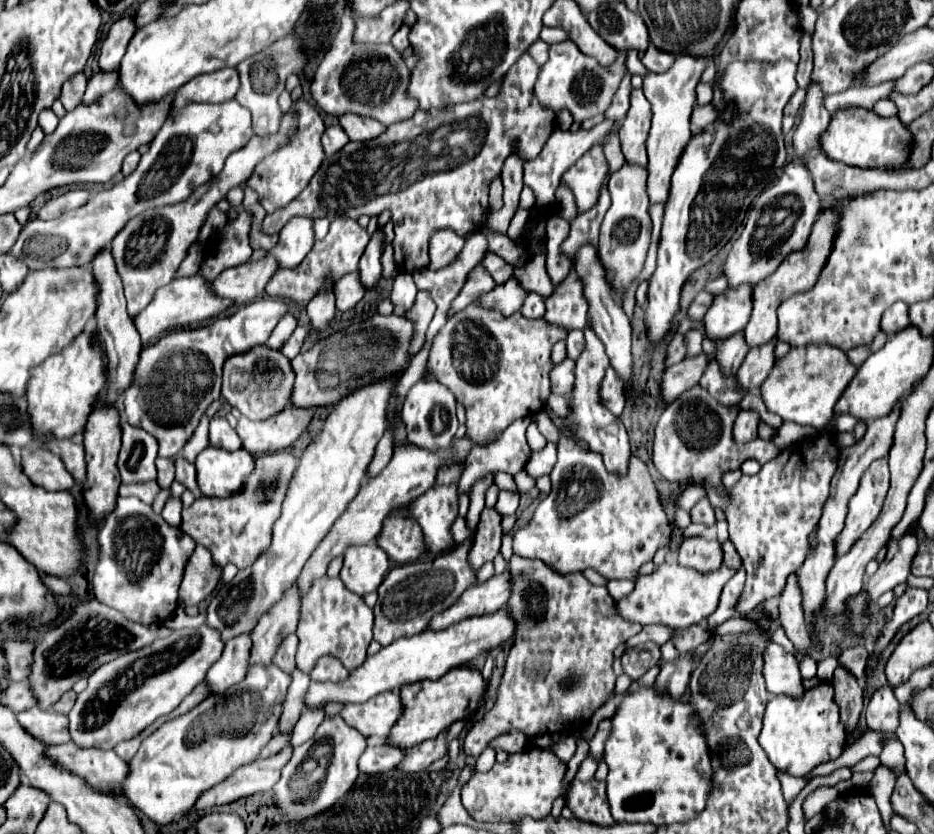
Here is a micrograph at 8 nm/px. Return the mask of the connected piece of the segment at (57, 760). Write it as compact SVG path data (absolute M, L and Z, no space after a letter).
M49 745L45 757L51 759L61 769L81 777L91 787L103 787L103 783L121 783L125 779L127 763L117 757L115 751L101 749L81 749L77 745Z

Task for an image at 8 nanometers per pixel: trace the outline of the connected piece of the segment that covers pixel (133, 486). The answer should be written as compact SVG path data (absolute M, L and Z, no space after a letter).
M149 481L149 483L129 483L129 485L121 485L119 487L119 497L141 497L145 503L153 503L157 493L161 491L161 487L157 485L157 481Z

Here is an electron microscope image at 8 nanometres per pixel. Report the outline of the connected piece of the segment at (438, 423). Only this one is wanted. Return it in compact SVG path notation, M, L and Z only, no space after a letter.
M421 379L417 381L405 401L403 401L403 411L401 415L405 417L405 425L409 429L409 441L413 441L413 445L435 451L435 449L447 449L457 433L459 421L455 415L455 395L439 381L433 379Z

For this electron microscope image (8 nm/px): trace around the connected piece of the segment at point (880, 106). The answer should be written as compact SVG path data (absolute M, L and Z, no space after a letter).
M883 99L878 101L875 104L873 110L882 117L896 116L898 113L896 105L889 99Z

